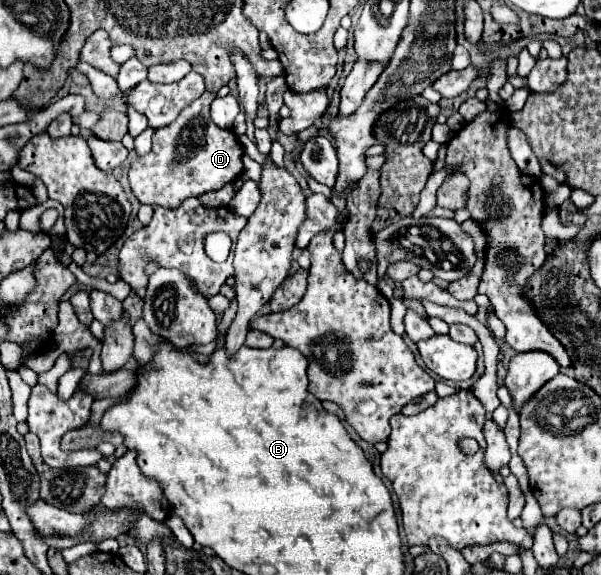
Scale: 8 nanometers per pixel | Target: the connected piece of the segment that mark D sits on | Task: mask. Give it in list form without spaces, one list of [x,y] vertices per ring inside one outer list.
[[[205,91],[195,103],[183,107],[175,123],[161,127],[153,135],[153,147],[147,155],[139,157],[129,169],[129,185],[141,205],[159,205],[175,209],[189,197],[217,191],[233,183],[243,173],[243,145],[231,129],[221,129],[209,115],[209,105],[215,93]]]

